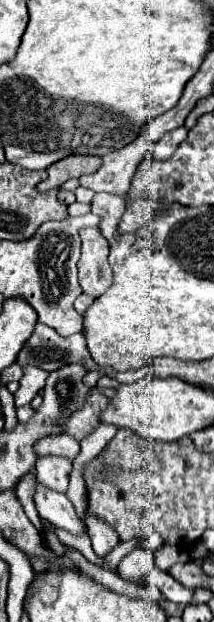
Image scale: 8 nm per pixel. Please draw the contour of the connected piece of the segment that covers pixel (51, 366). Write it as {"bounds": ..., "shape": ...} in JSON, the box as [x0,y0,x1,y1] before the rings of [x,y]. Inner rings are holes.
{"bounds":[16,325,114,377],"shape":[[[36,325],[32,337],[26,341],[26,345],[20,349],[16,363],[20,367],[24,365],[34,365],[44,371],[56,371],[68,363],[82,363],[88,371],[92,369],[102,369],[104,375],[114,377],[114,369],[110,367],[100,367],[92,361],[86,339],[82,333],[70,335],[70,337],[60,337],[54,333],[54,329],[46,325]]]}

